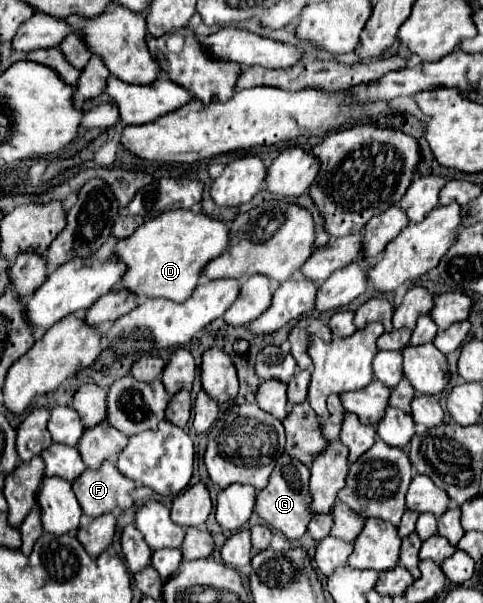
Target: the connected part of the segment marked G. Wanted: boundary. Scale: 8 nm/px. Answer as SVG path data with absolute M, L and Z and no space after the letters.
M284 453L278 459L278 465L274 467L274 471L270 475L268 485L256 493L256 509L254 511L266 521L268 527L282 531L288 539L302 537L306 533L306 525L312 517L308 479L310 479L310 469L304 463L300 463L298 459L292 459Z

